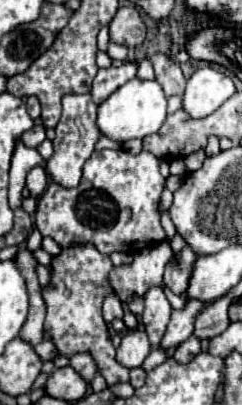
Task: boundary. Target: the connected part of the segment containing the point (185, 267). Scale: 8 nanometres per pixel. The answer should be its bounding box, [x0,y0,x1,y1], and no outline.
[163,245,196,295]

